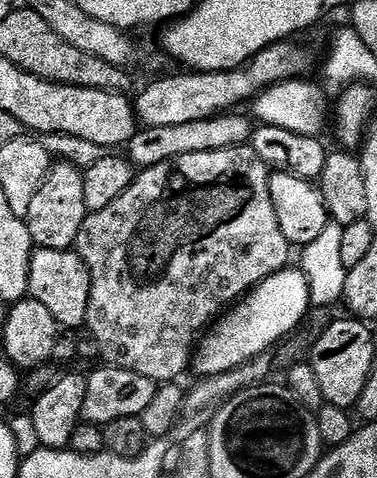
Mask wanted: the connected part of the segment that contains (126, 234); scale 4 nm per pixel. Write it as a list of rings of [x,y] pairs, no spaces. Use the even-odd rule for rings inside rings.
[[[245,145],[217,151],[186,153],[186,157],[174,157],[170,161],[162,161],[162,165],[143,168],[130,189],[122,193],[122,197],[110,201],[106,209],[98,209],[86,217],[76,238],[74,250],[82,257],[82,261],[86,261],[86,269],[90,269],[92,284],[86,331],[89,331],[88,335],[98,355],[104,358],[101,360],[109,367],[121,367],[130,373],[142,373],[142,377],[150,377],[158,385],[163,385],[179,380],[179,375],[184,370],[189,370],[198,340],[223,312],[243,299],[252,288],[266,281],[266,277],[289,266],[290,244],[286,237],[282,237],[282,225],[278,225],[278,213],[274,213],[274,201],[270,197],[270,168],[260,160],[258,153],[252,151],[251,146]]]

